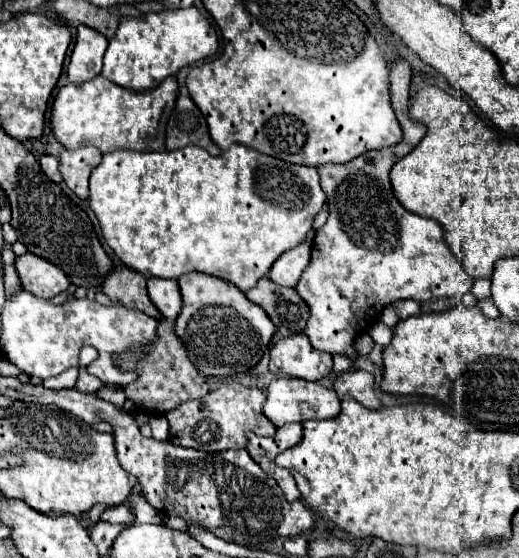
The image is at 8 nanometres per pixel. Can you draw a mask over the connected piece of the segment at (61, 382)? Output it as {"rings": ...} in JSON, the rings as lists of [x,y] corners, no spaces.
{"rings":[[[68,368],[64,374],[58,374],[54,378],[44,380],[44,388],[52,388],[52,390],[62,390],[62,388],[74,388],[78,378],[78,368]]]}

